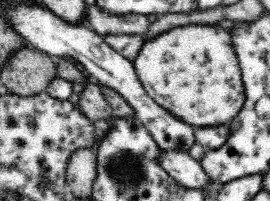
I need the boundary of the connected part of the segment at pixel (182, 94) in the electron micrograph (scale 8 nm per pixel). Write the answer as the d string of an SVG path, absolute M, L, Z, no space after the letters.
M218 24L182 25L148 40L133 60L146 92L174 116L196 127L227 125L245 104L232 37Z

